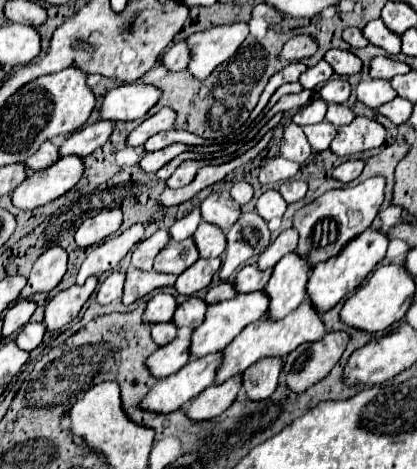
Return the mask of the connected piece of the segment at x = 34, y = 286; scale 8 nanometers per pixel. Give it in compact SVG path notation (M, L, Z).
M54 246L48 252L44 252L36 260L36 264L32 268L32 274L28 278L28 284L22 290L20 298L28 298L36 292L54 290L58 286L58 282L62 280L64 272L66 272L66 262L68 262L68 254L60 246Z

